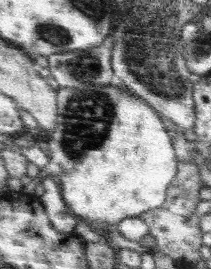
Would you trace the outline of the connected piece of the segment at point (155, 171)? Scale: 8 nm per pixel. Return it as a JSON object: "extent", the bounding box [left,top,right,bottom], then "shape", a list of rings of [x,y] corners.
{"extent":[27,81,178,229],"shape":[[[116,81],[113,82],[113,85],[107,85],[107,87],[90,89],[66,89],[64,87],[59,93],[59,114],[59,127],[47,137],[51,150],[50,164],[32,180],[27,189],[28,193],[35,193],[36,188],[42,184],[47,176],[60,177],[64,197],[73,213],[84,218],[88,223],[98,224],[104,229],[105,226],[119,225],[125,218],[139,218],[145,212],[161,207],[164,200],[167,199],[167,190],[178,175],[178,155],[174,155],[173,141],[170,141],[170,137],[168,137],[168,133],[166,133],[166,129],[164,129],[164,125],[162,125],[162,121],[158,117],[158,110],[154,111],[154,106],[148,104],[142,97],[138,97],[132,91],[124,91]]]}

